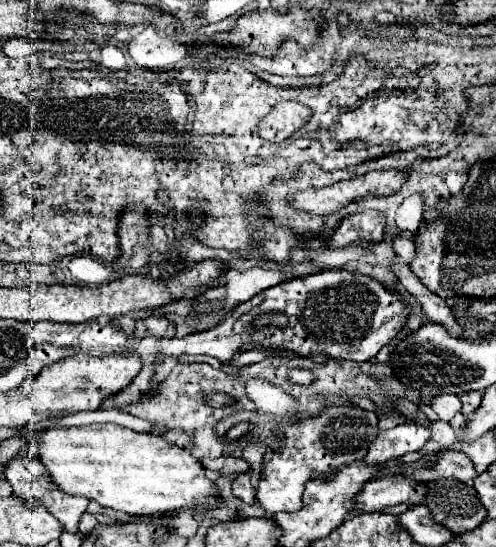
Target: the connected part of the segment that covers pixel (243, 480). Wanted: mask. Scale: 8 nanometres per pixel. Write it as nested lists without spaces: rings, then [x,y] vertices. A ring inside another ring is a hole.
[[[240,474],[234,482],[232,482],[232,494],[236,498],[240,498],[246,504],[254,504],[256,502],[256,492],[254,486],[250,482],[250,474]]]

